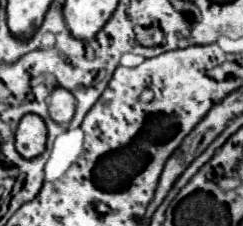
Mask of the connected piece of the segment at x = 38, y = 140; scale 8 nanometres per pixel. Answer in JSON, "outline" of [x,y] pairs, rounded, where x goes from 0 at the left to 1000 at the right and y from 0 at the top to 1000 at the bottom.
{"outline":[[[107,504],[82,531],[82,558],[66,566],[66,673],[132,708],[165,690],[189,655],[189,558],[165,513],[148,504]]]}

